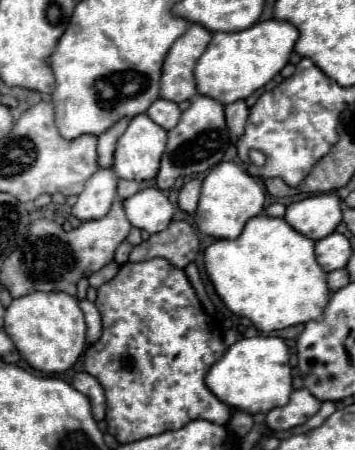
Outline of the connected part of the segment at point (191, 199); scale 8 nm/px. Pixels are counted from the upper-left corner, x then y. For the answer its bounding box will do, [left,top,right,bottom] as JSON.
[178,178,200,212]

